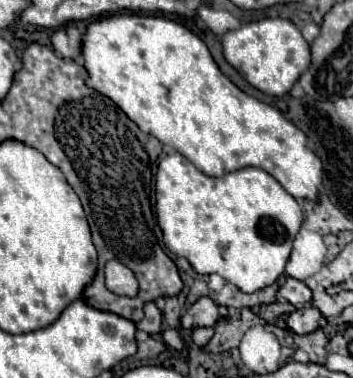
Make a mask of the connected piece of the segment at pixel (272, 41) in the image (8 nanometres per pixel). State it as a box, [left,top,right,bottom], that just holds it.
[223,17,311,97]

